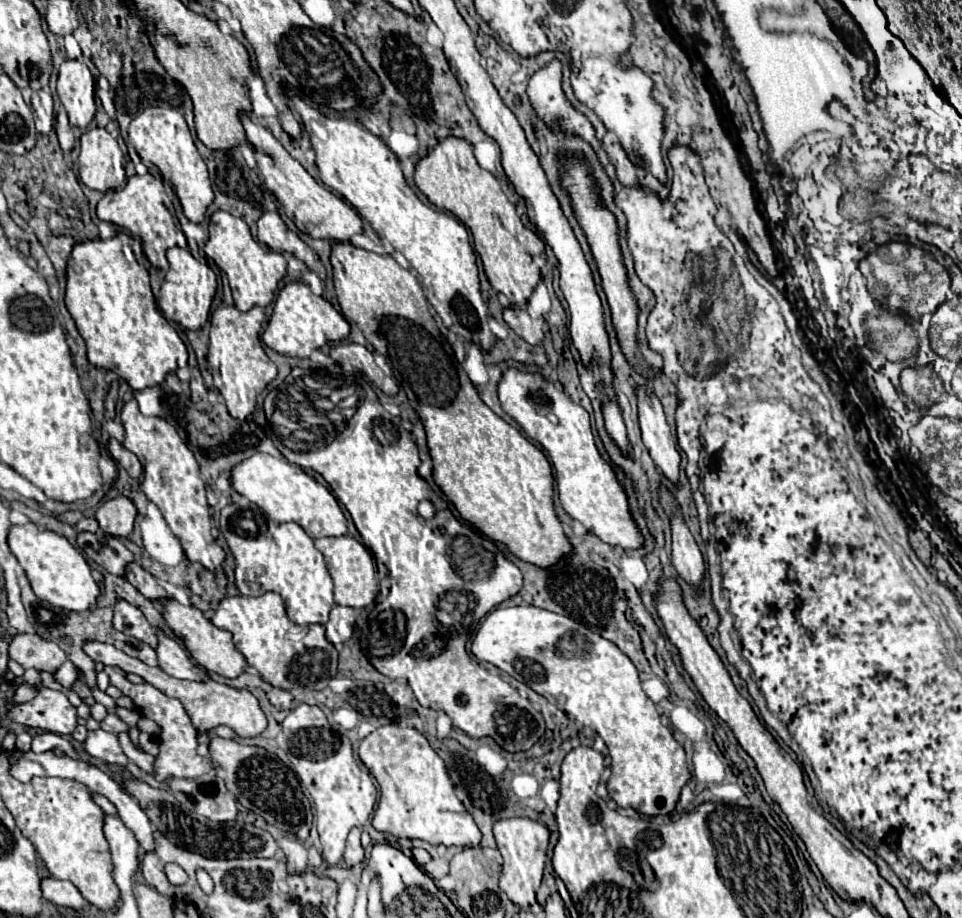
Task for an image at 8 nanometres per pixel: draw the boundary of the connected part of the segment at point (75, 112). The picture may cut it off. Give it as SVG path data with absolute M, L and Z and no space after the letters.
M65 60L59 68L57 94L69 114L69 124L85 130L95 116L95 80L89 68L77 60Z

